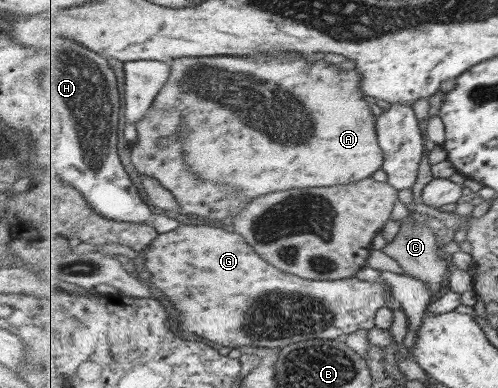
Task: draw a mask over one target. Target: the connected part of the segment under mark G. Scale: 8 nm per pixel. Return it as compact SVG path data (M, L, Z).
M179 225L176 229L159 234L159 236L150 243L150 247L144 251L143 266L152 277L149 281L162 292L164 298L169 300L178 312L178 326L180 330L194 333L194 337L204 338L211 342L216 342L220 346L234 349L240 346L260 347L260 348L284 348L293 343L304 342L309 340L337 340L348 337L350 333L362 331L362 329L372 329L374 327L374 319L376 313L380 311L380 307L387 307L388 297L392 295L390 289L392 287L386 282L368 282L360 280L356 276L343 280L311 280L297 276L296 274L285 272L278 269L272 262L266 261L256 250L246 241L243 235L238 232L226 231L220 227L199 226L199 225Z

